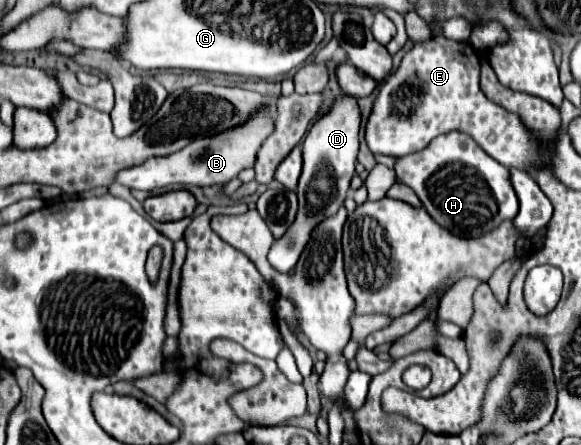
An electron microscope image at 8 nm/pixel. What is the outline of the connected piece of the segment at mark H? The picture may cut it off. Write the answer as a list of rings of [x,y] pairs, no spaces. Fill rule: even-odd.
[[[448,132],[422,152],[396,160],[396,176],[410,186],[426,212],[458,238],[480,238],[518,214],[518,198],[506,166],[490,158],[470,136]]]

